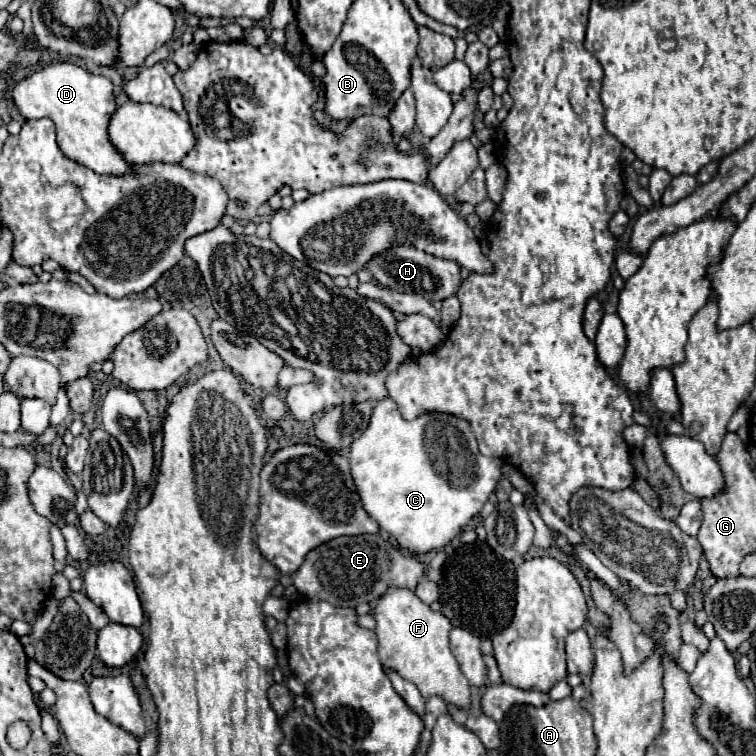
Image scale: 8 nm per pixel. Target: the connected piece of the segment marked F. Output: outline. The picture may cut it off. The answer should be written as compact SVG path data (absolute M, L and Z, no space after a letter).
M393 588L383 594L373 612L377 620L375 634L379 638L379 658L383 668L395 670L399 676L413 682L423 698L441 696L447 704L469 710L469 680L461 672L457 658L449 648L451 622L441 612L433 612L407 588Z

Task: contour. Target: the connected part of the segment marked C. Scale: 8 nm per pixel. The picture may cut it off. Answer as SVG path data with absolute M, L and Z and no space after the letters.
M385 398L385 400L379 400L377 402L377 406L373 408L371 422L369 422L367 430L361 434L361 438L357 438L351 444L349 460L351 460L351 476L353 476L353 482L355 482L355 488L357 488L357 494L361 498L361 504L363 504L365 512L381 526L381 530L385 530L387 534L391 534L399 543L399 547L409 552L409 554L425 554L429 550L441 550L453 538L457 538L461 534L461 530L467 526L467 522L473 516L479 514L479 510L487 502L487 496L495 490L495 486L497 486L497 482L501 478L501 460L499 458L491 458L491 456L483 456L477 450L477 440L475 440L475 436L473 436L473 432L469 428L469 422L465 422L465 420L461 420L457 416L451 416L451 414L437 414L437 412L421 414L415 420L403 420L399 416L399 412L395 408L395 402L391 398Z

